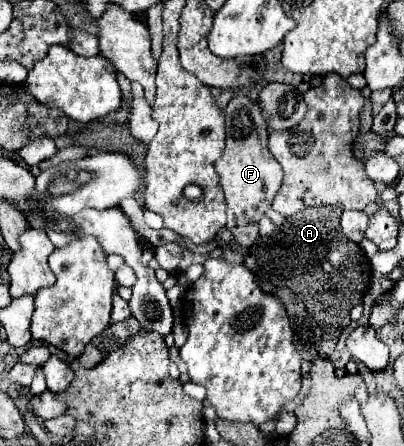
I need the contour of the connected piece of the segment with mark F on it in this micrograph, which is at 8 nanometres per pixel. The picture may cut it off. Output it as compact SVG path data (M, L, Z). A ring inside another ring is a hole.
M238 94L228 102L224 118L226 148L222 156L214 162L214 168L220 176L220 184L226 196L226 228L234 234L234 240L238 244L250 246L258 238L258 220L264 216L264 210L272 204L272 198L276 196L282 184L282 168L266 146L268 128L260 102L254 102L248 96Z

